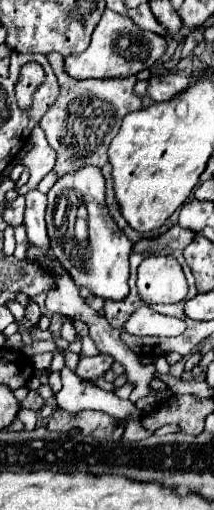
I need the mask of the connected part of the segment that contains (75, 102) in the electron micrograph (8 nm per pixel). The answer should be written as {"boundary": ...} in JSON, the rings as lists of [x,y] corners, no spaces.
{"boundary":[[[49,53],[49,63],[57,75],[61,91],[59,91],[57,101],[43,115],[39,125],[45,131],[49,145],[57,153],[53,171],[57,179],[61,179],[67,173],[75,173],[83,165],[99,167],[107,181],[105,199],[109,201],[113,199],[113,181],[111,181],[111,165],[107,159],[107,145],[119,133],[123,117],[143,107],[143,99],[135,95],[133,91],[137,77],[125,77],[125,79],[115,79],[115,81],[75,81],[67,77],[67,73],[63,73],[61,53]]]}

